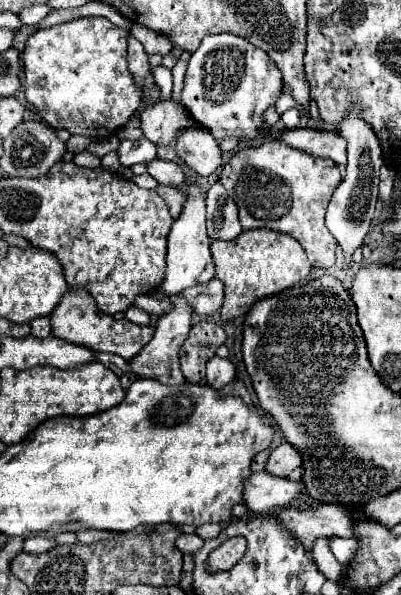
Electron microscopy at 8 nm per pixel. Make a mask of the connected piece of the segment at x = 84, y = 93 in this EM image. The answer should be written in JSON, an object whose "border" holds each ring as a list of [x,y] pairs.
{"border":[[[81,18],[53,28],[37,30],[29,36],[25,50],[21,54],[25,72],[25,98],[35,106],[39,118],[51,128],[65,128],[71,134],[81,134],[89,138],[107,136],[115,128],[129,122],[131,114],[141,104],[141,88],[137,86],[133,74],[127,68],[127,38],[129,32],[113,26],[105,18]]]}

